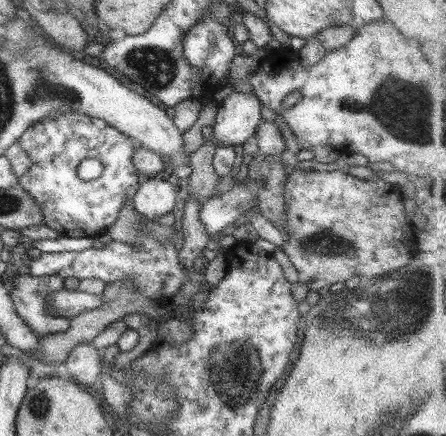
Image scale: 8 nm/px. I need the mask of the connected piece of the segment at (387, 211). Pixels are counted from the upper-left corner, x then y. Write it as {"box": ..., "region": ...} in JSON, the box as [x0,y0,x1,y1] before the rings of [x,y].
{"box":[280,167,425,291],"region":[[[295,167],[293,172],[288,175],[287,181],[283,187],[283,202],[285,205],[284,210],[284,228],[281,230],[284,233],[285,241],[282,242],[280,249],[285,253],[293,268],[297,271],[297,280],[302,282],[308,290],[317,291],[323,286],[330,286],[334,282],[345,282],[351,276],[358,276],[360,280],[372,279],[373,277],[384,275],[386,272],[394,271],[409,265],[419,254],[424,253],[425,243],[420,237],[418,223],[414,217],[413,212],[408,211],[403,203],[402,197],[399,198],[397,190],[393,190],[391,184],[385,183],[383,180],[375,182],[359,180],[348,174],[343,170],[333,170],[333,172],[317,172],[315,170],[306,169],[300,170]]]}

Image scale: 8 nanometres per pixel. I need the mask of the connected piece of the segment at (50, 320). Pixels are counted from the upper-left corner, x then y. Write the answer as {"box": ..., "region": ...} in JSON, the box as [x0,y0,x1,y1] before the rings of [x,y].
{"box":[8,275,69,336],"region":[[[15,275],[11,278],[12,288],[8,295],[15,314],[25,321],[39,336],[65,332],[69,321],[51,316],[45,306],[48,295],[63,289],[63,279],[55,275]]]}

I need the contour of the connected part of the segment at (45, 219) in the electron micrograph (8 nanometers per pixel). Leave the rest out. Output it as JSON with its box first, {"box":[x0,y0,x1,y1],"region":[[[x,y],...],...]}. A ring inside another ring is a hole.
{"box":[16,113,139,238],"region":[[[54,113],[55,116],[49,117],[27,127],[16,142],[28,154],[31,159],[31,167],[21,177],[17,178],[17,185],[22,188],[37,205],[42,214],[42,225],[55,230],[58,236],[71,238],[81,238],[97,236],[106,233],[117,218],[120,204],[131,200],[139,186],[139,174],[136,172],[131,162],[131,153],[135,146],[129,145],[123,134],[107,125],[100,119],[89,118],[81,113]],[[83,158],[95,158],[101,162],[103,171],[95,180],[87,182],[77,177],[77,166]]]}

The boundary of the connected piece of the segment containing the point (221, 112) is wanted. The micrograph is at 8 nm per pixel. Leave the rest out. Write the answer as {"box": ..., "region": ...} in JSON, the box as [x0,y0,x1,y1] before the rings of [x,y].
{"box":[212,92,262,149],"region":[[[233,92],[218,102],[218,110],[212,124],[212,138],[217,146],[239,149],[248,138],[254,136],[262,106],[253,95]]]}

